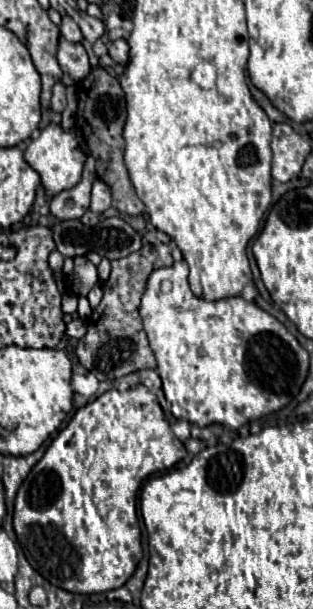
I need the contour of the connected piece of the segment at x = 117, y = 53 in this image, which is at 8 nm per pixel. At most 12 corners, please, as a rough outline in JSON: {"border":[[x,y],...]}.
{"border":[[116,39],[108,49],[116,63],[126,65],[128,61],[128,43]]}

